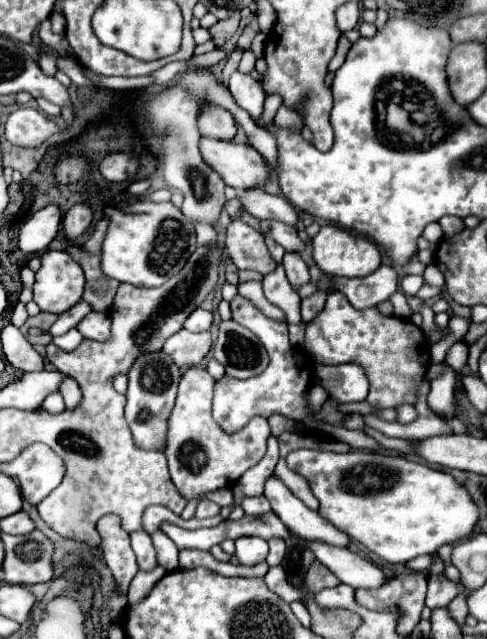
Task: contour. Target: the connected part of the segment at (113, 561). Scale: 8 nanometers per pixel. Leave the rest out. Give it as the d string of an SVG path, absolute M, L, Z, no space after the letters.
M105 515L103 519L99 519L97 531L103 537L101 551L105 555L107 567L113 571L119 591L127 593L131 579L139 571L135 563L135 553L131 549L129 533L121 527L121 521L117 515Z

